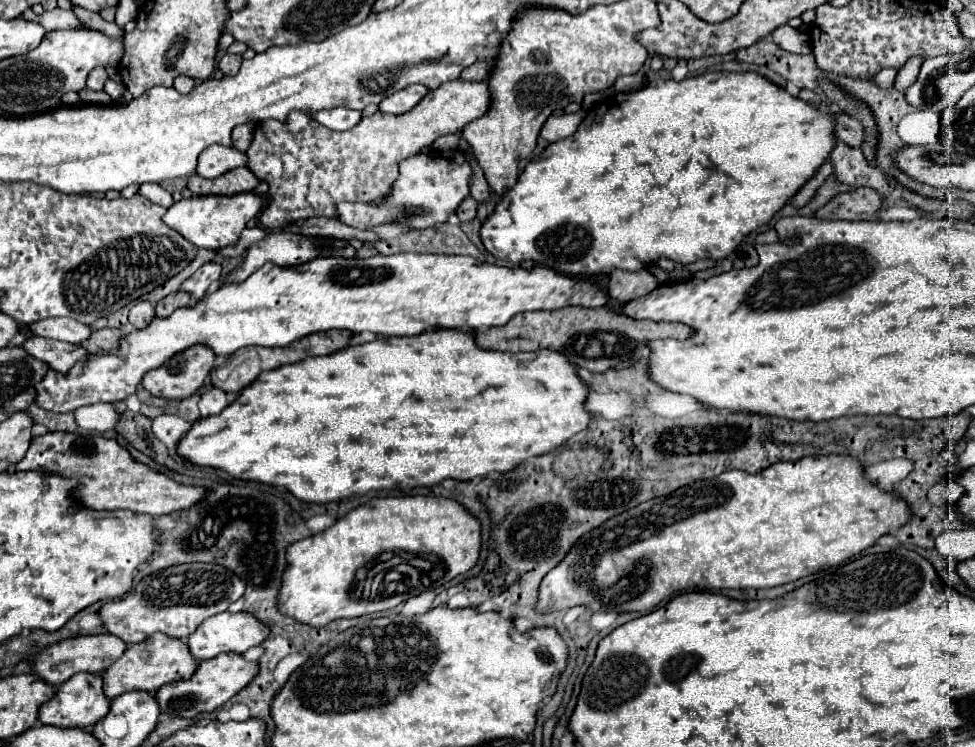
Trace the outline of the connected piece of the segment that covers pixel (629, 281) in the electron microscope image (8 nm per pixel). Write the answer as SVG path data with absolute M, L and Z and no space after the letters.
M614 270L608 278L610 278L608 280L610 296L624 304L652 292L658 286L656 278L648 270L636 270L636 272Z

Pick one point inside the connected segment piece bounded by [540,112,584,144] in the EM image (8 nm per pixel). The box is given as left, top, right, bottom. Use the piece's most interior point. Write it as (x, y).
(555, 128)

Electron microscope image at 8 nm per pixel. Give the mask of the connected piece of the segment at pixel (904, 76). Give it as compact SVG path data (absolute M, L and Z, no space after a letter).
M912 56L912 58L900 68L894 86L900 86L900 90L906 90L906 88L916 80L922 64L924 64L924 58L922 58L922 56Z

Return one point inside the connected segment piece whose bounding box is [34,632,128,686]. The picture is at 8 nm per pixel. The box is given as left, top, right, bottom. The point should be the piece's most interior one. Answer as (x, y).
(57, 663)

